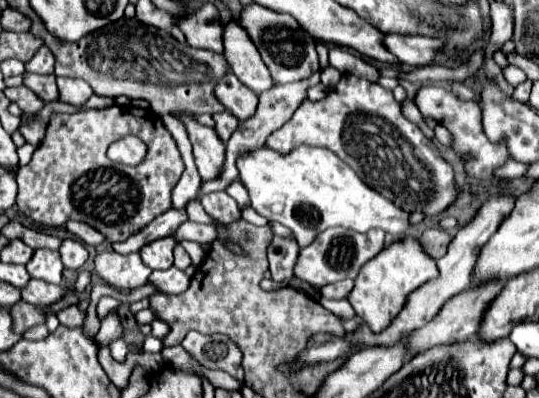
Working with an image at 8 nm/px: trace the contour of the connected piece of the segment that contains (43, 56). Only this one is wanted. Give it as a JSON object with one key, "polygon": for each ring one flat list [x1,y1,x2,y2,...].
{"polygon":[[39,47,39,51,33,55,33,59,29,59,25,63,25,71,39,73,39,75,51,75,53,65,55,65,55,59,53,59,51,51,47,47]]}

